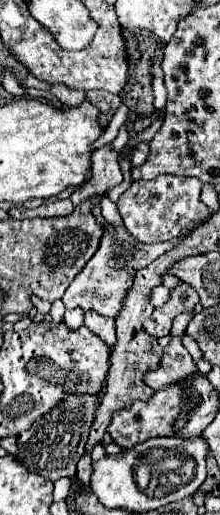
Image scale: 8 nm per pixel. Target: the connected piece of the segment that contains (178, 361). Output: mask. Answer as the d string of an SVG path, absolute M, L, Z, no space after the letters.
M181 313L175 317L173 329L171 329L171 343L165 349L165 355L161 359L159 369L149 371L145 375L145 383L149 387L165 389L167 385L173 385L175 381L183 381L183 379L201 375L195 361L189 357L189 351L181 343L189 321L191 321L191 313Z

